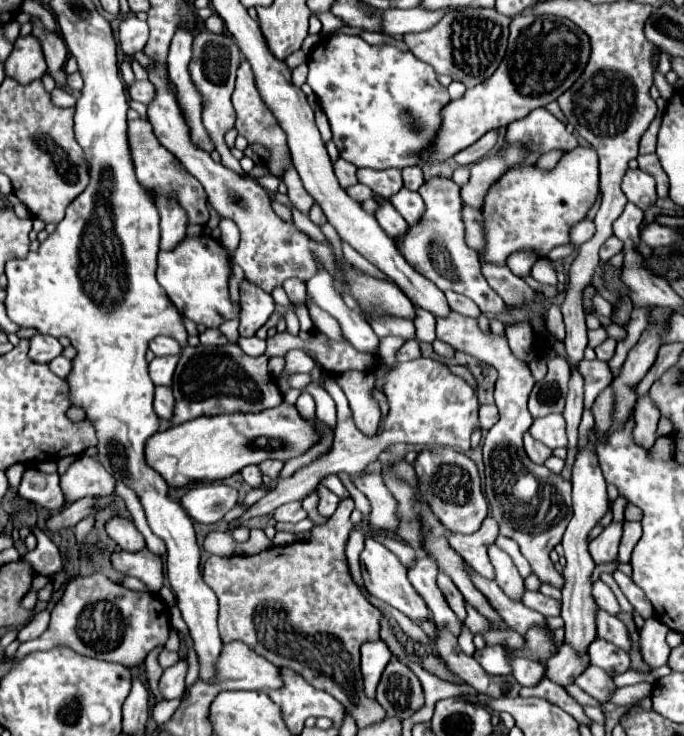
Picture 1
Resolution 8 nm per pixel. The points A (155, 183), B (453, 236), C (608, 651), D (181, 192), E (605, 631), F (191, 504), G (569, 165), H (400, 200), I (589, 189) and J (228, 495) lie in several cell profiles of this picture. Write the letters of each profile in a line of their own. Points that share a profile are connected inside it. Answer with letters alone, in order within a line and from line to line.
A D
B
C
E
F J
G I
H

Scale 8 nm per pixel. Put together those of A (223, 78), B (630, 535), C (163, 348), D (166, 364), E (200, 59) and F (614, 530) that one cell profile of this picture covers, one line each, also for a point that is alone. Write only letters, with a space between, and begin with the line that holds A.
A E
B
C
D
F

